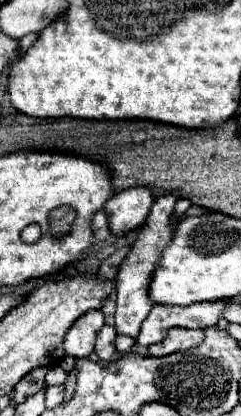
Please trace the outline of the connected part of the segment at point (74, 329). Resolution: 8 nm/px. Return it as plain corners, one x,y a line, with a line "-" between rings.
92,309
80,317
78,323
74,323
66,337
64,337
64,349
68,355
74,355
76,359
88,357
94,351
94,341
98,331
104,327
104,313
98,309

